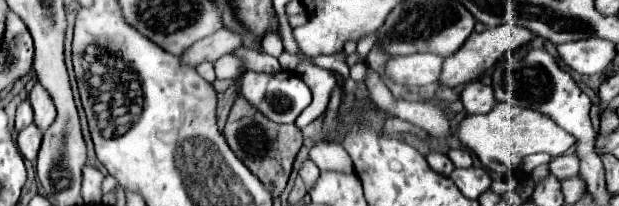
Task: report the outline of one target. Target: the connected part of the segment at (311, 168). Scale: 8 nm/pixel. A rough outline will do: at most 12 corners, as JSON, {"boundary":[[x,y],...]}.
{"boundary":[[312,160],[300,168],[306,190],[314,186],[320,170]]}

